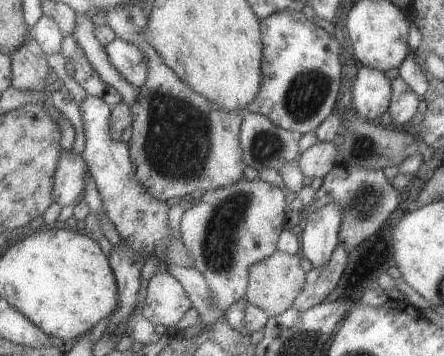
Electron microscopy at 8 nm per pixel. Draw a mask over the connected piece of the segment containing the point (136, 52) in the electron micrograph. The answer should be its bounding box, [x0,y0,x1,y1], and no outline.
[104,39,147,89]

